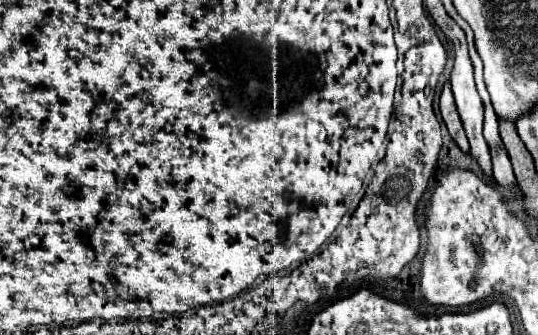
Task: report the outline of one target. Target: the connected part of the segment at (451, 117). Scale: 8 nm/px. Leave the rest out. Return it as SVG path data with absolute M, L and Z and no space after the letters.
M446 82L444 90L442 90L442 96L440 96L440 114L442 114L442 120L444 120L444 124L446 124L452 140L458 144L458 148L464 154L468 154L470 148L468 148L468 140L466 140L466 134L464 134L464 128L462 128L462 122L460 122L460 116L458 116L458 110L456 110L456 104L454 104L450 82Z

